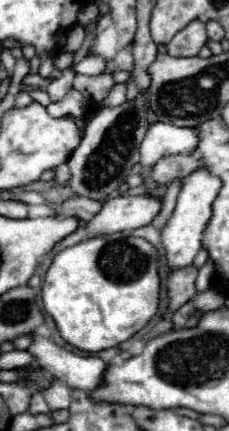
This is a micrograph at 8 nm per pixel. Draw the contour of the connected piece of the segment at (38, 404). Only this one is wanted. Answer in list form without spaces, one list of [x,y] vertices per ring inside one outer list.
[[[41,392],[33,394],[33,398],[31,398],[31,406],[29,406],[29,412],[31,412],[31,414],[49,414],[47,402],[43,400],[43,394],[41,394]]]

